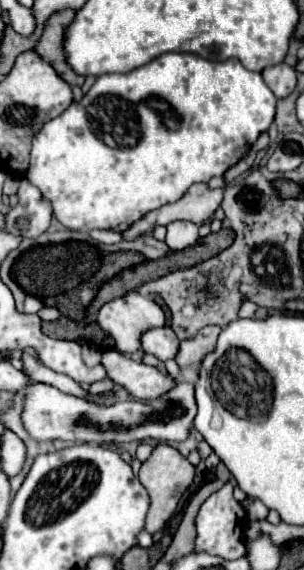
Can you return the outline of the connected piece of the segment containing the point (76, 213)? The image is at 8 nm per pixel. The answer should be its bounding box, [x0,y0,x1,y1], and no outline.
[26,53,276,231]

